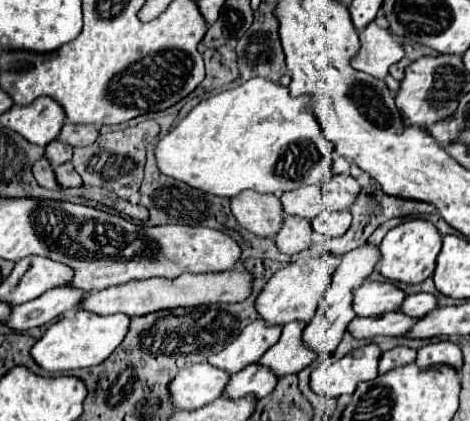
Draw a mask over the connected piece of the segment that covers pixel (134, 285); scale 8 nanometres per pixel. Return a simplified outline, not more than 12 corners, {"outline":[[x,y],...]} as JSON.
{"outline":[[253,273],[145,279],[91,291],[83,309],[129,317],[241,303]]}

